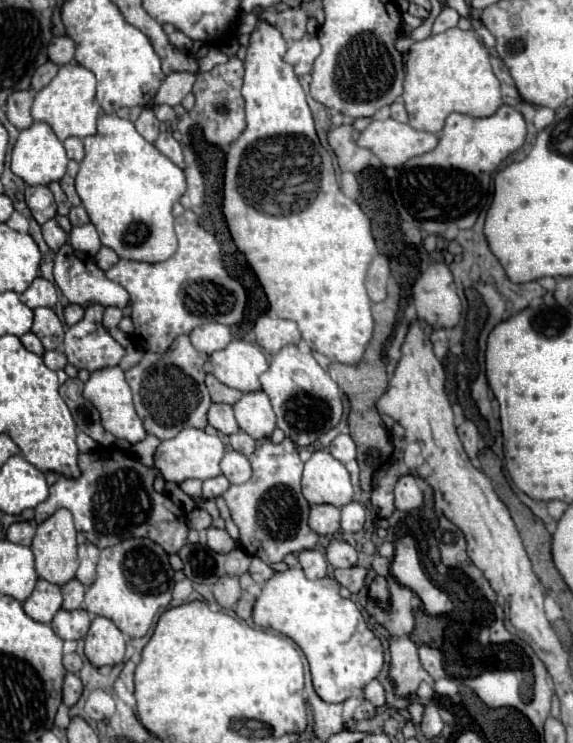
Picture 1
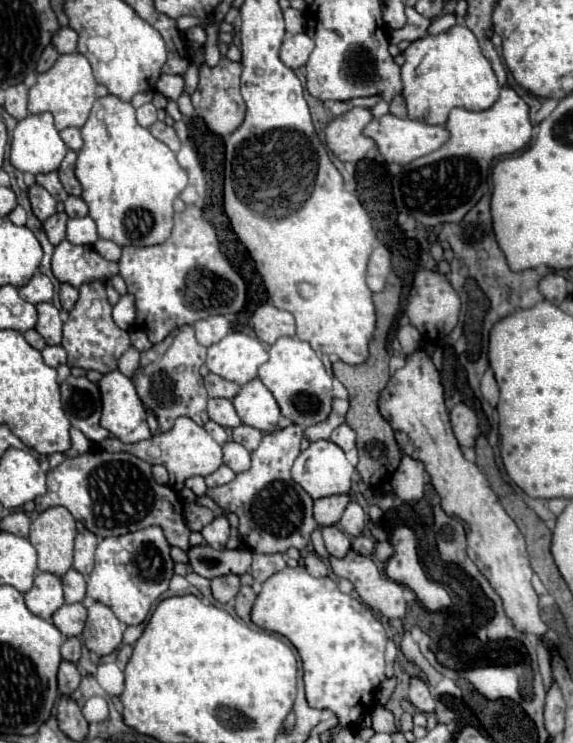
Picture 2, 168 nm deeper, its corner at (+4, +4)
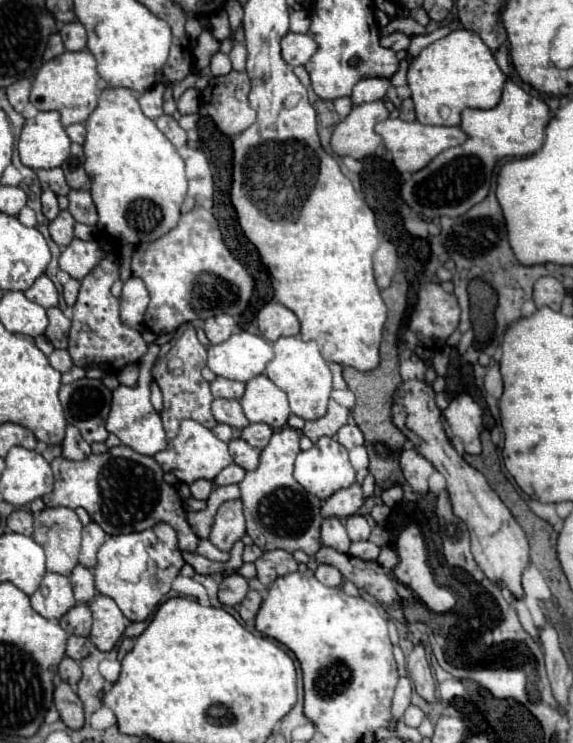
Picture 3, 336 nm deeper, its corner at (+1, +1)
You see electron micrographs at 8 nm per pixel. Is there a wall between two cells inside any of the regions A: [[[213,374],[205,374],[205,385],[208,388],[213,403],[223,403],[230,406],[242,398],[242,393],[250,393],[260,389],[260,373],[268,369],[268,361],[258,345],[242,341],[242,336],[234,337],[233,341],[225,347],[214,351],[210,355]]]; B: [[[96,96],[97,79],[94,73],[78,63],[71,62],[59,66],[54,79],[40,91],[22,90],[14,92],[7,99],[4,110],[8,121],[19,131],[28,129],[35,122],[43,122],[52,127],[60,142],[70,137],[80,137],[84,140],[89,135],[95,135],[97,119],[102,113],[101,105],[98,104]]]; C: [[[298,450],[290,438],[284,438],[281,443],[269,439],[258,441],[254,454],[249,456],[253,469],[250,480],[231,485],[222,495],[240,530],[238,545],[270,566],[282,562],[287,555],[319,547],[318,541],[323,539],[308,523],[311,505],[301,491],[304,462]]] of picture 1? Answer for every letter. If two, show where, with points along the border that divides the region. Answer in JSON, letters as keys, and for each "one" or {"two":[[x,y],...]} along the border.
{"A":{"two":[[213,376],[228,385],[242,392]]},"B":{"two":[[35,92],[30,108],[30,115],[35,121]]},"C":"one"}

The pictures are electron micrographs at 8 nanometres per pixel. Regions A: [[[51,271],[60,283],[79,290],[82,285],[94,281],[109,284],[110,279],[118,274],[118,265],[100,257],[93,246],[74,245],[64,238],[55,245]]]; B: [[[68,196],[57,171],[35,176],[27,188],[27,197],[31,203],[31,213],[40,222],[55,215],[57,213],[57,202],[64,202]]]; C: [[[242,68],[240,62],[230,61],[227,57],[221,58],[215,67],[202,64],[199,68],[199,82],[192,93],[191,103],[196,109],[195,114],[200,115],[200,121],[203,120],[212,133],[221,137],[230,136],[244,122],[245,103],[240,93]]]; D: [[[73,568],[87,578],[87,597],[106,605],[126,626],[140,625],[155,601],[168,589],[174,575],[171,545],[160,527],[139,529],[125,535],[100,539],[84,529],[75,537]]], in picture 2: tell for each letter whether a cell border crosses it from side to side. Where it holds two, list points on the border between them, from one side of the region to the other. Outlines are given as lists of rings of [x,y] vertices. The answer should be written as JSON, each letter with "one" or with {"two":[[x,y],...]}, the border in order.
{"A":"one","B":{"two":[[33,181],[37,182],[57,201]]},"C":"one","D":{"two":[[100,539],[94,551],[94,565],[87,578]]}}

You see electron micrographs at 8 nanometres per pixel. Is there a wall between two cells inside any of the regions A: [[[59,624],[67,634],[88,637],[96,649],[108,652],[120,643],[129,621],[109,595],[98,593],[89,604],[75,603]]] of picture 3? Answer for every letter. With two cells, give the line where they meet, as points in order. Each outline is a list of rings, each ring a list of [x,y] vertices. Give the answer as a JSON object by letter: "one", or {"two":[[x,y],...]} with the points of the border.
{"A":{"two":[[89,604],[91,627],[88,636]]}}

